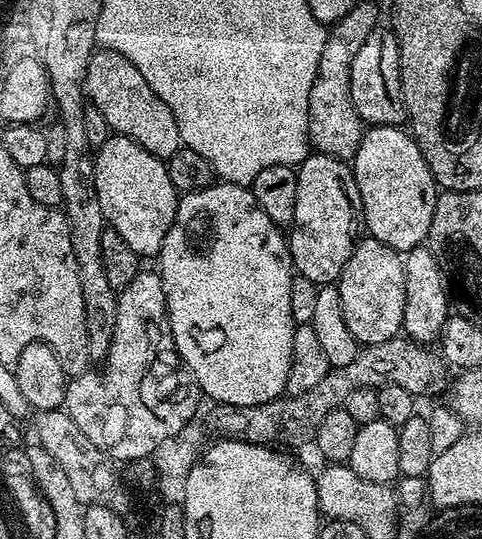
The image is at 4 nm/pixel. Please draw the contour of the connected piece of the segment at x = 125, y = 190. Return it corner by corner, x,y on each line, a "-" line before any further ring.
112,133
105,140
105,144
95,150
95,183
106,225
116,230
121,240
125,240
125,244
129,244
129,248
133,248
133,252
139,255
140,259
154,259
165,244
165,236
173,224
180,200
180,195
173,188
173,180
169,180
166,161
145,152
141,144

